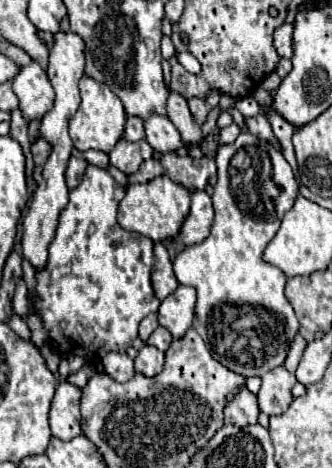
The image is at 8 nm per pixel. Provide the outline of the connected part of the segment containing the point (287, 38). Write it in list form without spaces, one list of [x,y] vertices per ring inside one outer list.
[[[281,26],[275,30],[275,48],[283,58],[293,56],[293,28]]]

